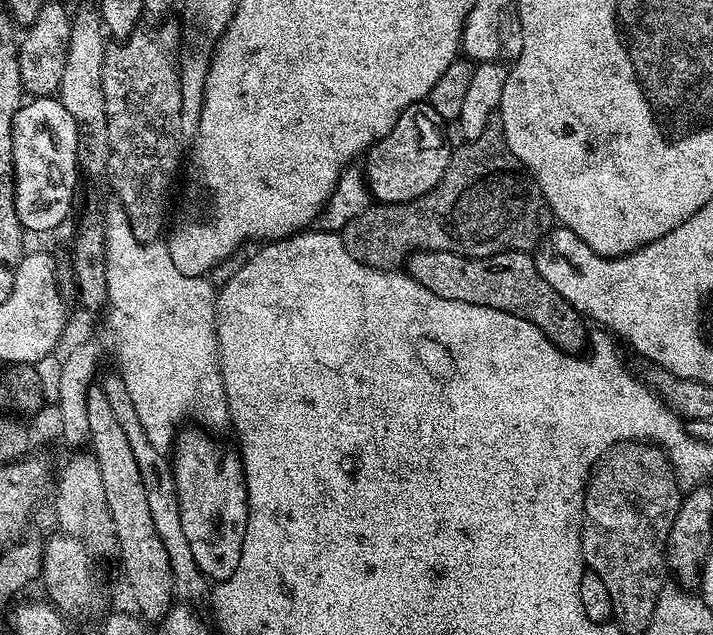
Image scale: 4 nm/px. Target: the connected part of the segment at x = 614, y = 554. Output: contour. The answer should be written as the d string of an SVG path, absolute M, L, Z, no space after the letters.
M624 441L616 444L593 468L584 494L584 529L581 548L587 571L598 574L619 616L649 616L666 587L666 540L680 509L682 488L667 453L650 442Z

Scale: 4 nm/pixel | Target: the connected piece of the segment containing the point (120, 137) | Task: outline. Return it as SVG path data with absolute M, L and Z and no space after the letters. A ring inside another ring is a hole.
M164 24L157 32L137 30L127 40L117 43L116 49L104 58L102 92L106 98L106 124L110 133L110 158L106 180L112 183L111 195L126 210L134 238L145 242L161 239L164 228L164 211L168 208L168 195L180 168L180 155L186 152L186 137L182 130L182 94L180 93L180 64L176 47L180 32L172 24Z

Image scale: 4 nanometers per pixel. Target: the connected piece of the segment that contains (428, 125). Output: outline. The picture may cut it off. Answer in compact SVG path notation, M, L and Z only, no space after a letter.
M411 104L402 110L398 122L394 122L394 130L390 130L390 134L368 149L368 191L379 203L408 204L438 186L442 174L446 174L453 153L453 149L448 148L443 127L445 125L440 115L429 104Z

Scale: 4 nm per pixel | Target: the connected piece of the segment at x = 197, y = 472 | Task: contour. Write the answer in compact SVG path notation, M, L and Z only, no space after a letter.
M200 432L179 433L170 463L178 494L178 510L182 514L182 530L186 530L190 554L194 554L194 562L198 562L198 570L202 570L205 578L219 582L230 578L234 570L238 570L238 562L242 558L248 521L248 491L244 485L244 467L239 451L235 447L220 449L210 437L203 436L208 434Z

